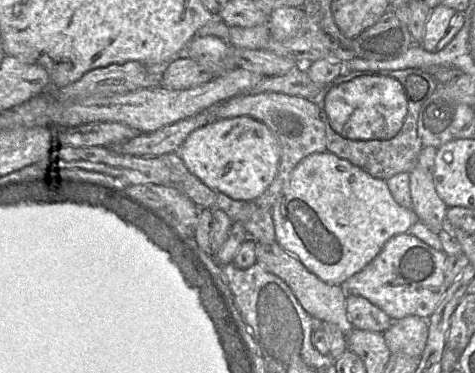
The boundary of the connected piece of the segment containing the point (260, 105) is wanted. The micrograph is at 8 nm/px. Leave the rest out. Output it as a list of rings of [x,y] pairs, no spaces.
[[[277,92],[242,94],[213,106],[213,120],[247,116],[265,124],[277,138],[281,157],[277,175],[268,189],[256,200],[258,206],[271,208],[281,195],[296,165],[308,155],[327,151],[326,130],[321,108],[314,100]]]

